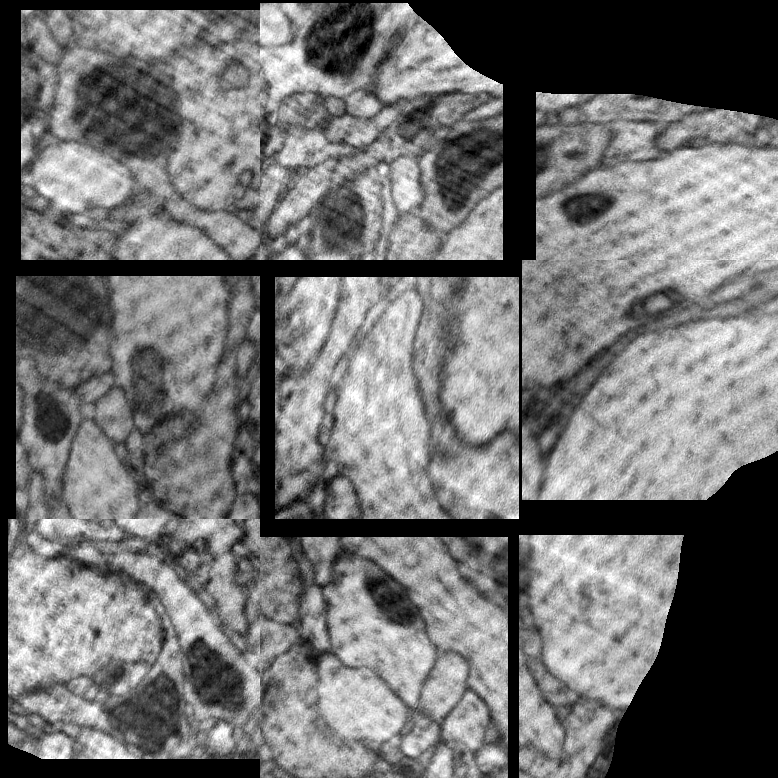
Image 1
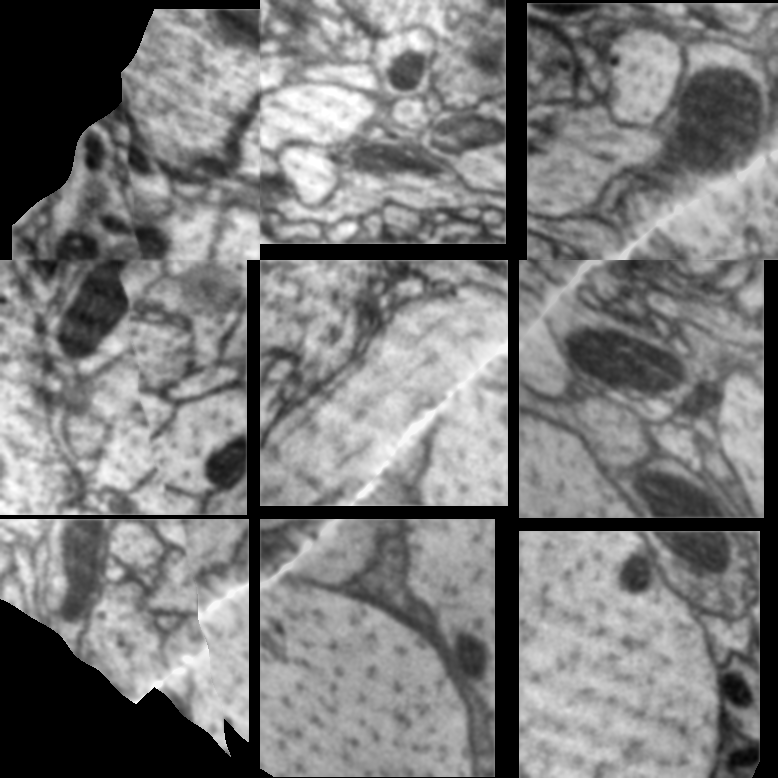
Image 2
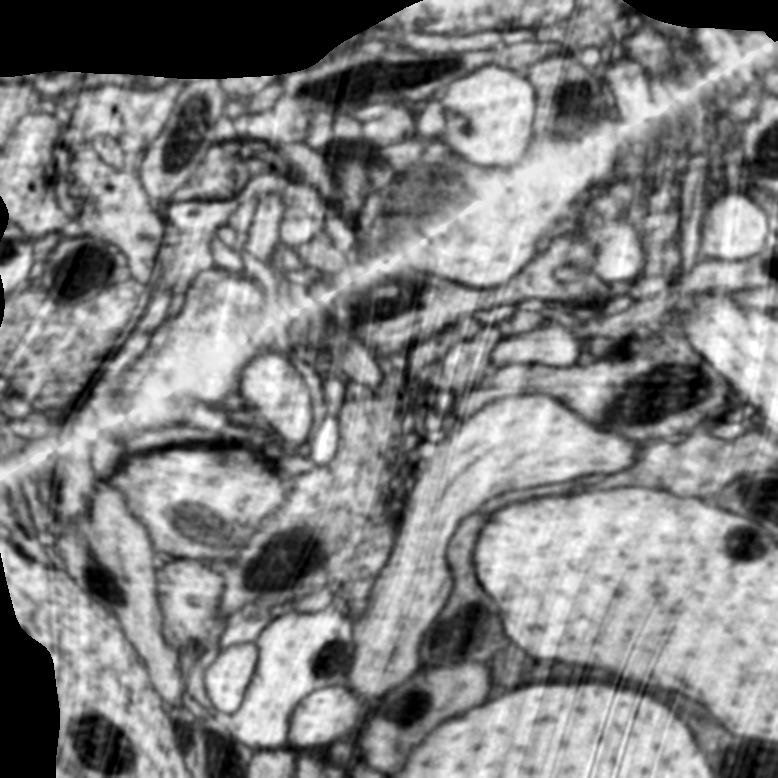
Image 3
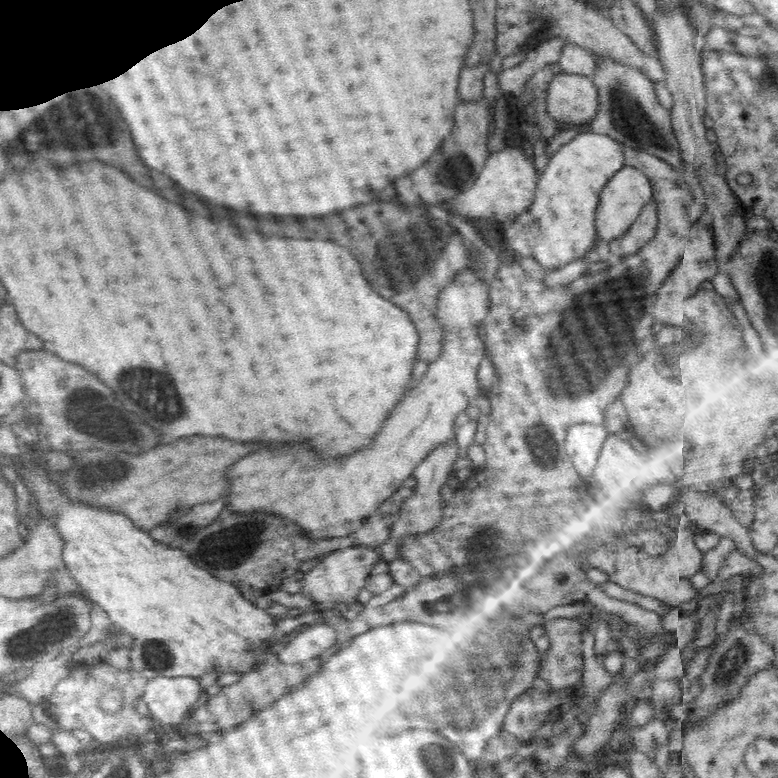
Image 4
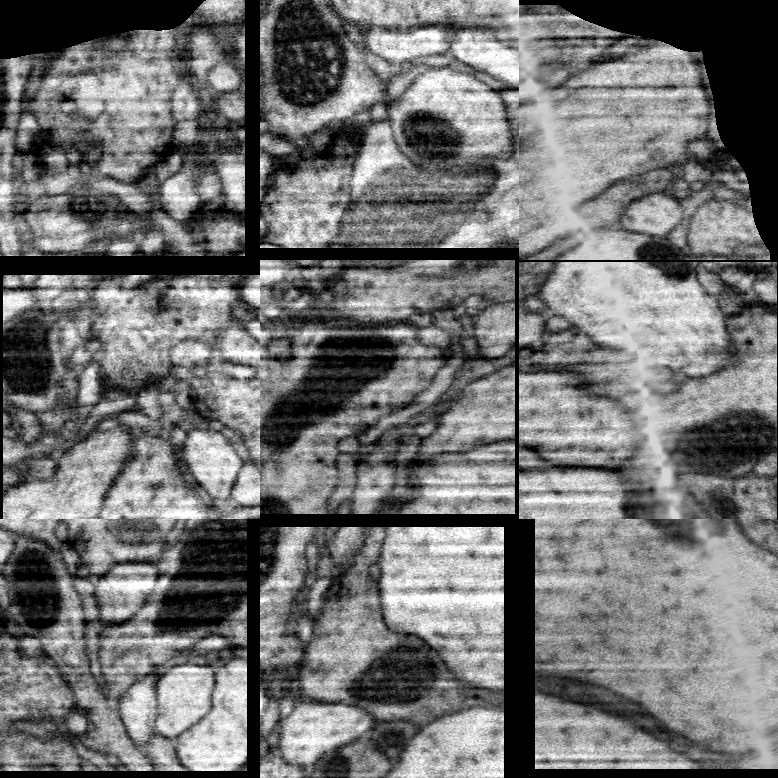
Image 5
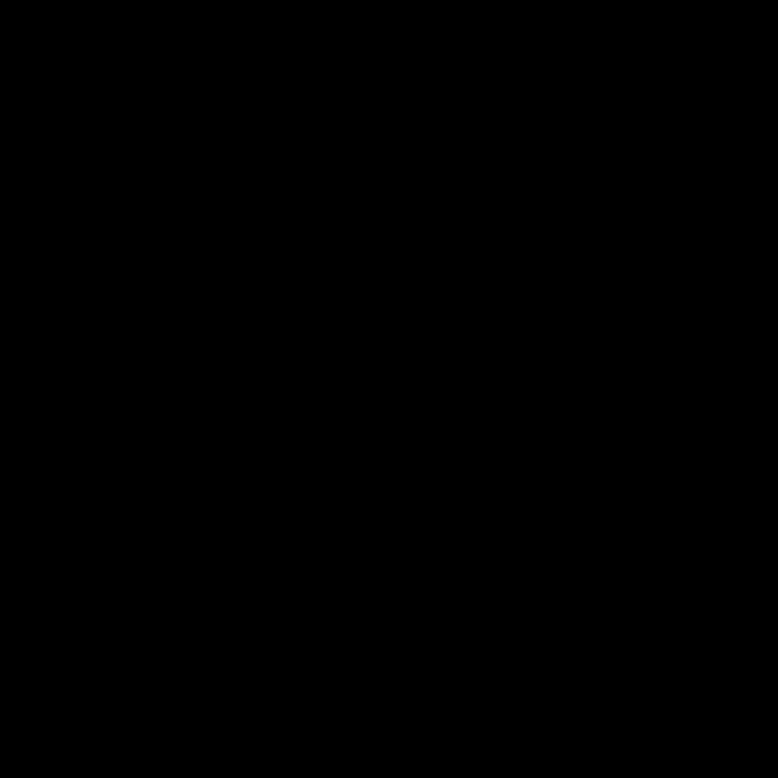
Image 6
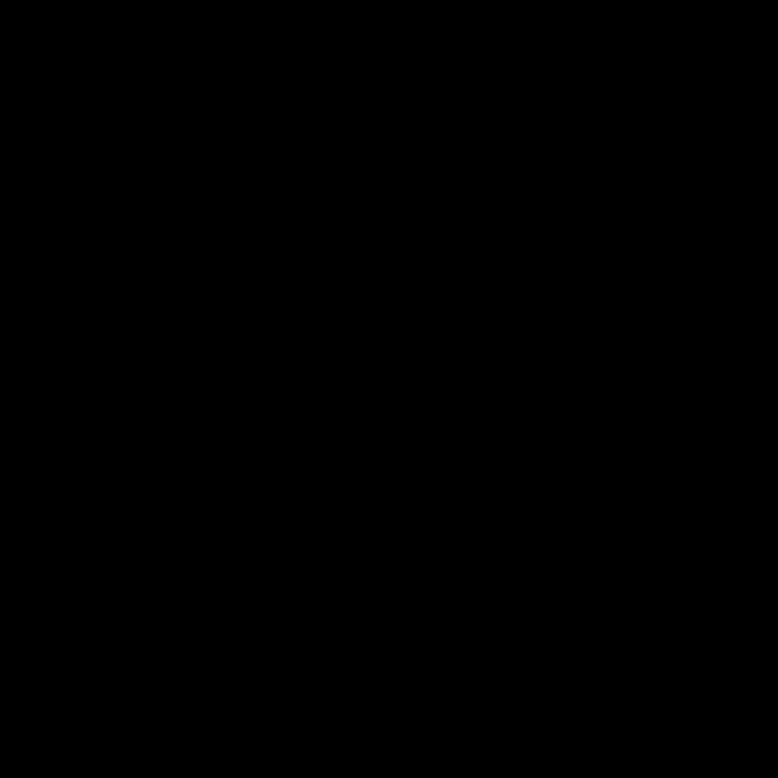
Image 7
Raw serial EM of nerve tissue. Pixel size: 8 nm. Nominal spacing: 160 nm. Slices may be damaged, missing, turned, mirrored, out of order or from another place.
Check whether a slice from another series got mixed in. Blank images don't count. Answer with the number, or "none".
none

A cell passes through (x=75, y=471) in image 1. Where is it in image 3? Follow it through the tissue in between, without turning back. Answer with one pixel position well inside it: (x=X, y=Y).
(x=193, y=353)

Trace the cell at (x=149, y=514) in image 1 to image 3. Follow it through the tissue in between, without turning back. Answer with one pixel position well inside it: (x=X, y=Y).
(x=279, y=389)

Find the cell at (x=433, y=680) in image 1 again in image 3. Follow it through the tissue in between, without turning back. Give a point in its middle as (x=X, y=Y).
(x=324, y=717)

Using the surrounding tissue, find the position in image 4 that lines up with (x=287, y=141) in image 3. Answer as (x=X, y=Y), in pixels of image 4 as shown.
(x=604, y=741)

